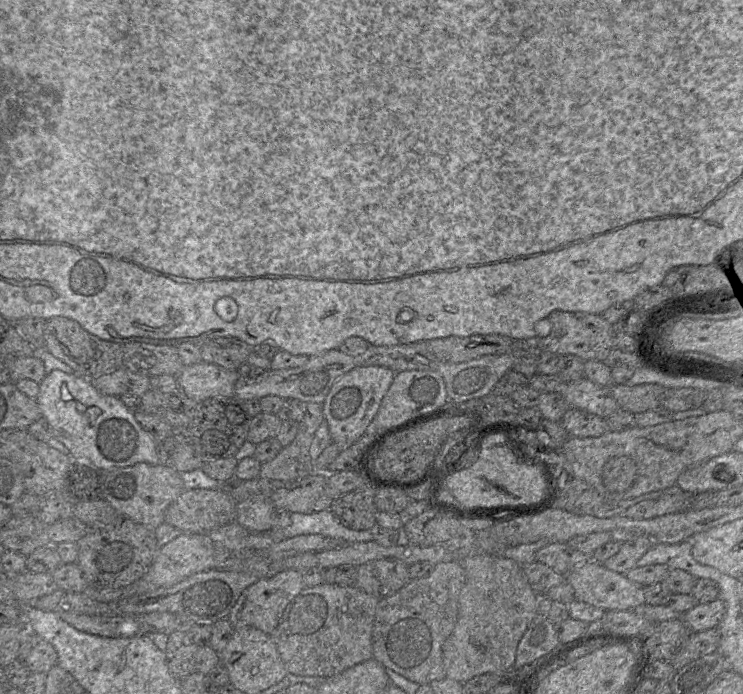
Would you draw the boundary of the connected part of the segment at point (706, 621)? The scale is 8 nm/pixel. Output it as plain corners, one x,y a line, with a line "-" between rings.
721,598
708,603
698,603
692,609
682,613
682,620
691,632
708,630
718,626
726,611

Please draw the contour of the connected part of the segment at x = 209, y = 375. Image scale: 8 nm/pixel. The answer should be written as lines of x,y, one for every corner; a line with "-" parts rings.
205,362
184,365
176,375
180,390
196,402
215,396
234,396
239,378
237,370

